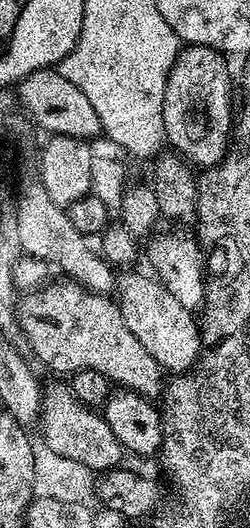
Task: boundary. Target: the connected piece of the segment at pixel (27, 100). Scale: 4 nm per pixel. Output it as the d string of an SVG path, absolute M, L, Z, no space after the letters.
M57 69L36 71L16 84L17 99L25 106L24 114L49 135L66 135L92 141L102 134L98 113L87 99L86 94L60 75Z

